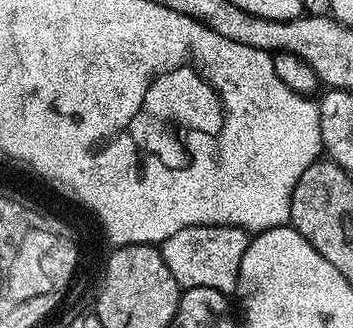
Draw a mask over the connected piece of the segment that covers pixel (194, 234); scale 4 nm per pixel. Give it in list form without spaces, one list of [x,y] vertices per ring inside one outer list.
[[[192,226],[169,236],[160,251],[172,278],[176,278],[179,289],[211,288],[227,294],[237,293],[238,271],[244,258],[244,250],[249,247],[251,237],[244,228],[232,226]]]

